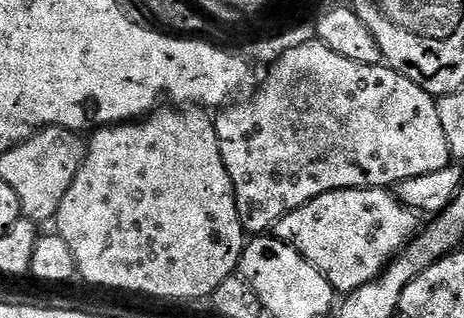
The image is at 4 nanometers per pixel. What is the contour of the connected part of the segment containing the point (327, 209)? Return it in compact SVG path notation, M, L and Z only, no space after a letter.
M340 188L291 210L279 218L271 232L307 258L331 282L334 293L348 294L384 272L394 256L417 235L417 220L418 213L402 204L389 188Z

